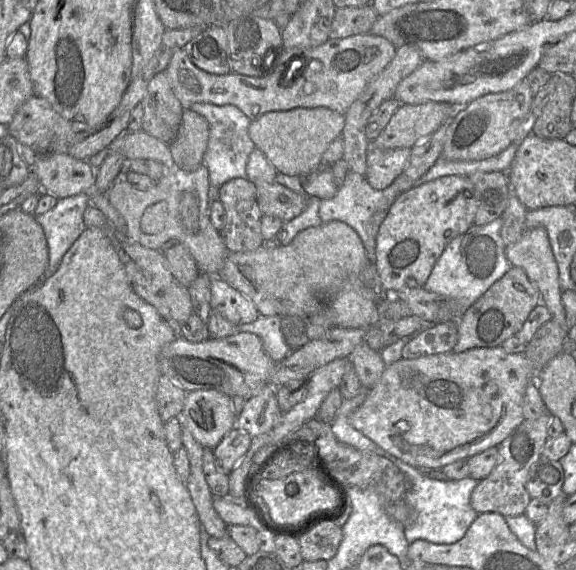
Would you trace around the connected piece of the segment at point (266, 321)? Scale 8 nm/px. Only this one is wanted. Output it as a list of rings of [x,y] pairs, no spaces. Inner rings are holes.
[[[258,315],[251,323],[238,326],[236,330],[257,335],[264,346],[265,351],[274,362],[285,359],[291,349],[285,341],[281,330],[281,317]]]

